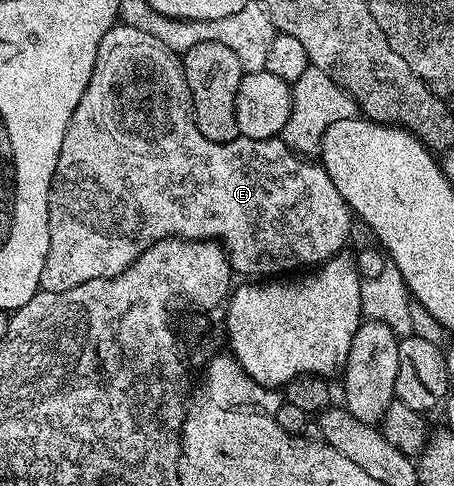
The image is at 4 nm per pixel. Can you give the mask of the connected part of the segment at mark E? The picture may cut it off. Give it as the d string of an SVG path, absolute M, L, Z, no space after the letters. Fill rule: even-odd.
M115 25L108 29L108 33L104 33L96 49L92 75L68 121L64 141L60 145L60 157L56 161L56 169L48 193L50 240L40 287L43 291L63 291L72 289L84 281L111 279L126 269L140 253L147 251L153 243L171 237L205 239L221 243L222 248L226 250L226 256L230 259L231 272L238 274L239 271L242 277L278 277L283 273L294 273L299 269L310 269L315 265L321 265L333 255L339 254L345 248L342 246L345 245L346 238L350 235L350 219L352 220L350 208L347 207L344 197L340 197L336 185L332 185L332 177L328 177L321 162L299 155L281 137L273 139L239 137L227 143L208 141L208 137L204 137L204 133L196 129L194 106L190 100L190 90L181 58L175 52L169 51L159 39L152 37L152 33L144 33L144 29L135 27Z

